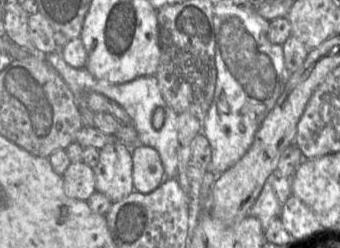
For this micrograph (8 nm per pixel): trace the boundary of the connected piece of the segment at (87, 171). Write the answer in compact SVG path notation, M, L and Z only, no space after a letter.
M71 163L62 179L65 193L70 198L87 201L96 192L93 168L84 163Z

